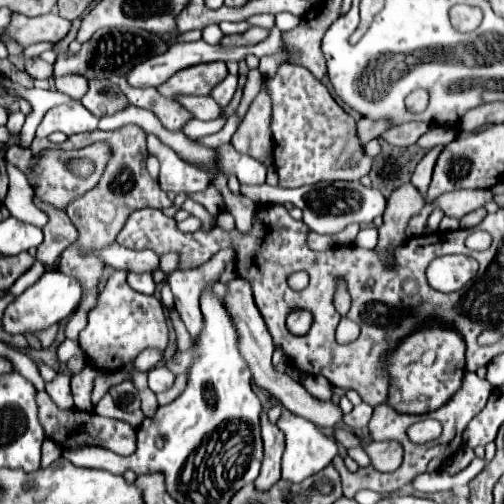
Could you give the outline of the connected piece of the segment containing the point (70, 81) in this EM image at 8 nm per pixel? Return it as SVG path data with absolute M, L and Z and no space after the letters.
M62 75L62 77L54 77L54 85L60 93L70 95L72 99L80 99L86 93L86 77L82 75Z

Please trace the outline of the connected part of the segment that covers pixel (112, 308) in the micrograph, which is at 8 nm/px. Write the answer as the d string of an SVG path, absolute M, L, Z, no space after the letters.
M114 269L104 285L104 291L98 295L96 307L88 313L88 325L80 333L80 345L88 355L88 363L106 373L116 373L146 347L166 349L168 321L160 299L154 295L138 295L128 287L124 271Z

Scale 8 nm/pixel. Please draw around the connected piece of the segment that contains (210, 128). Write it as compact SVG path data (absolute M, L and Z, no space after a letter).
M226 117L224 119L214 119L214 121L198 121L198 119L190 119L190 123L182 125L182 133L190 139L200 139L200 137L206 137L206 135L214 135L222 129Z

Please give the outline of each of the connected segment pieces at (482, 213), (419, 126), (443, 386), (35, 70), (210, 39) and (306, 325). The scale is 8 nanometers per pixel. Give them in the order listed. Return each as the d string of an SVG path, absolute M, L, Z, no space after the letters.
M476 209L476 211L472 211L472 213L468 213L468 215L464 215L464 217L460 219L460 227L472 229L472 227L476 227L484 217L486 217L486 209Z
M410 121L410 123L402 123L392 127L390 131L382 133L382 139L392 143L392 145L400 145L400 147L410 147L418 141L420 135L424 135L428 129L432 129L434 125L430 123L422 123L422 121Z
M438 327L422 329L406 337L390 355L390 375L392 387L388 393L388 405L398 413L430 413L442 403L448 403L454 393L462 387L462 377L466 373L464 341L456 331Z
M36 57L36 59L26 61L26 73L34 79L50 79L52 77L52 65Z
M208 25L208 27L202 29L202 39L204 39L206 43L220 43L222 37L224 37L224 33L220 31L218 25Z
M296 311L294 317L288 317L288 331L294 335L304 335L312 325L312 315L308 311Z

